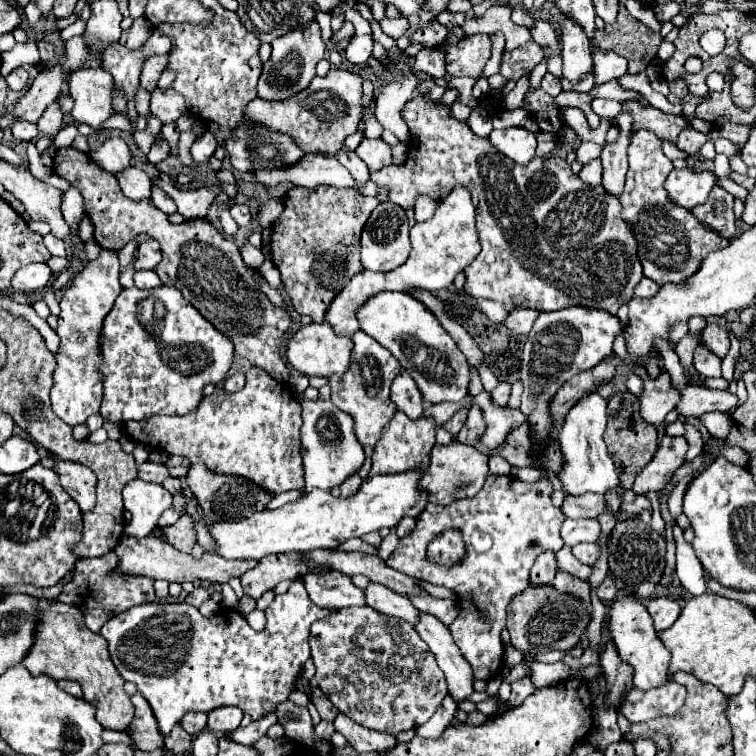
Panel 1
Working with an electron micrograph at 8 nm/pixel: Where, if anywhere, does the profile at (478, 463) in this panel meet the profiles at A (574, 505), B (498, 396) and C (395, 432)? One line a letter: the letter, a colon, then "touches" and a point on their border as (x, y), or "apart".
A: apart
B: apart
C: touches (429, 455)

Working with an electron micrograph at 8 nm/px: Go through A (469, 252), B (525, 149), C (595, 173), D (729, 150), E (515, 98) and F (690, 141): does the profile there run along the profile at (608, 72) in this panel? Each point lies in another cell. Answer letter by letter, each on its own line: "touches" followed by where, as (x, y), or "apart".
A: apart
B: apart
C: apart
D: apart
E: apart
F: apart

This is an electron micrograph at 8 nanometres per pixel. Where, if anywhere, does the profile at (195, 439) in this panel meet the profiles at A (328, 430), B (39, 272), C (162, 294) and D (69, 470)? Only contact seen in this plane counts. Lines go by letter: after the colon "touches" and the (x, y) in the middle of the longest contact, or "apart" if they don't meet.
A: touches (299, 440)
B: apart
C: touches (163, 415)
D: apart

